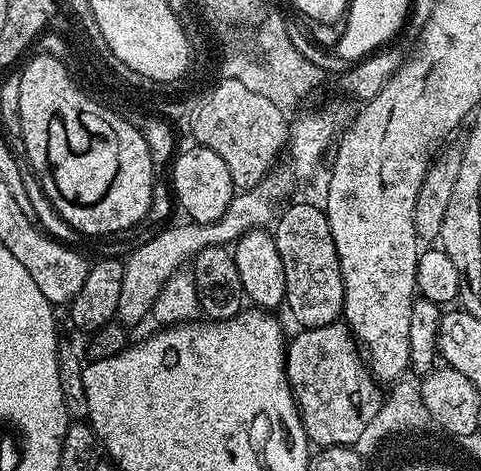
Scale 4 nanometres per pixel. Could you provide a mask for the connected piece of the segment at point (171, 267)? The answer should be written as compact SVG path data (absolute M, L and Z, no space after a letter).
M319 109L316 113L302 113L294 118L296 121L290 122L285 159L280 160L261 183L257 183L252 189L236 192L220 221L208 225L186 223L187 225L175 225L172 229L160 228L161 231L156 237L149 238L144 245L137 246L125 257L125 279L121 279L121 299L115 312L120 324L132 327L141 324L145 319L148 320L153 303L161 293L161 287L165 287L168 279L178 269L184 268L196 253L210 245L230 246L250 229L266 226L266 221L270 222L276 216L277 210L288 200L286 197L298 187L299 181L309 180L318 171L319 157L325 156L326 153L328 156L336 140L339 121L327 109Z

